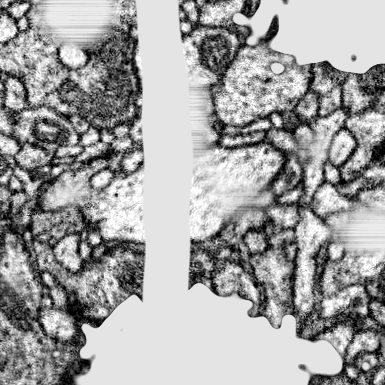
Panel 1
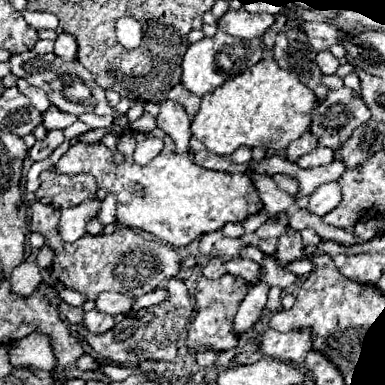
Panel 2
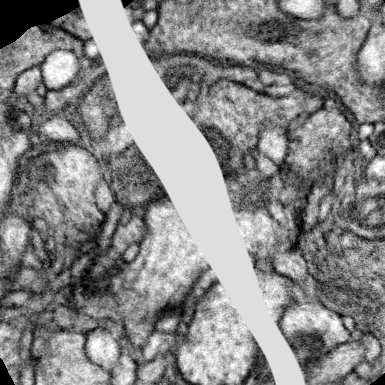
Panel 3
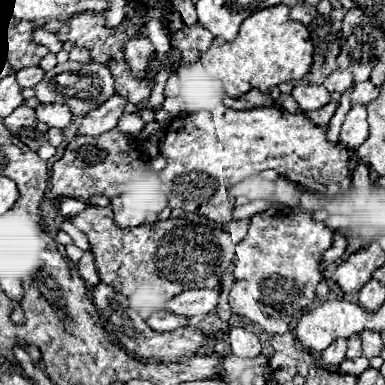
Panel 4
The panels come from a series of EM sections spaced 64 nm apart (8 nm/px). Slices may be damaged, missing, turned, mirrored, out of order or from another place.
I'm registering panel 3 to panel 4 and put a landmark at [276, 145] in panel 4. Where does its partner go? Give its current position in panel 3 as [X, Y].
[149, 281]

